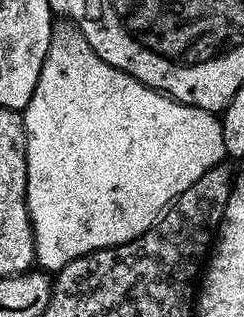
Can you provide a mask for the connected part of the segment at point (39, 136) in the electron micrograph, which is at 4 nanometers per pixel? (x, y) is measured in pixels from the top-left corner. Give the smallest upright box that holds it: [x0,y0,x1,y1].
[24,19,227,271]

